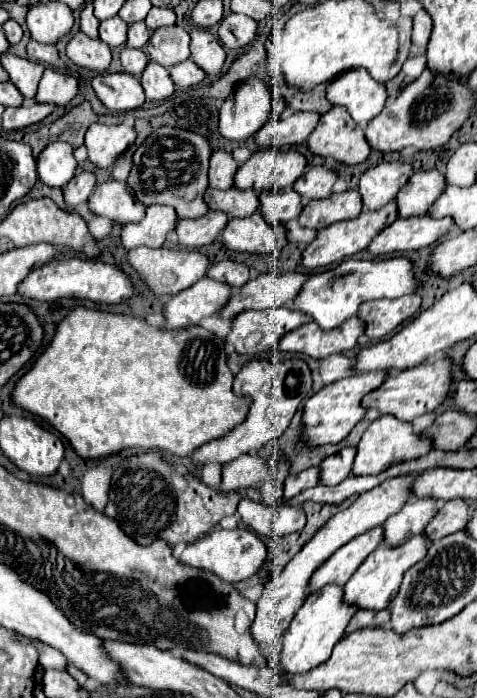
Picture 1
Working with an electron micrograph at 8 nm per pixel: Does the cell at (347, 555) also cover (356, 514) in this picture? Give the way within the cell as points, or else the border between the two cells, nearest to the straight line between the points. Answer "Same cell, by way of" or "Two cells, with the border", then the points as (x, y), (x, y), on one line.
Two cells, with the border (306, 598), (305, 593), (312, 574), (338, 548), (345, 546), (356, 536), (360, 536), (377, 526), (384, 525)

